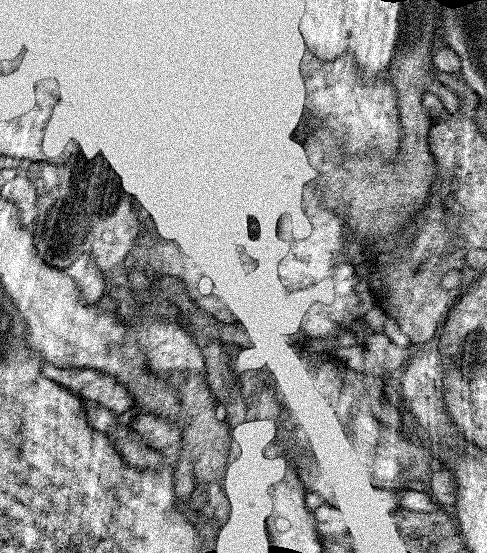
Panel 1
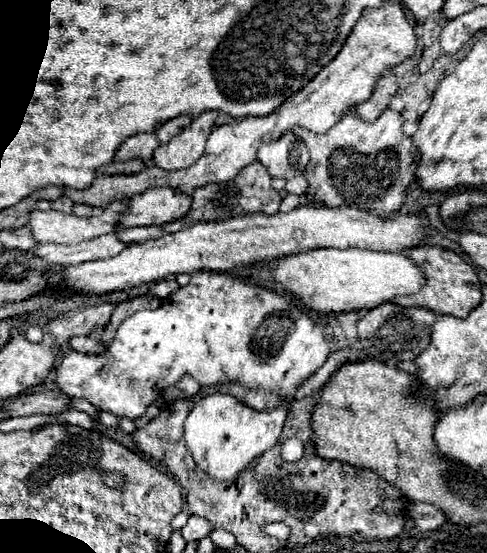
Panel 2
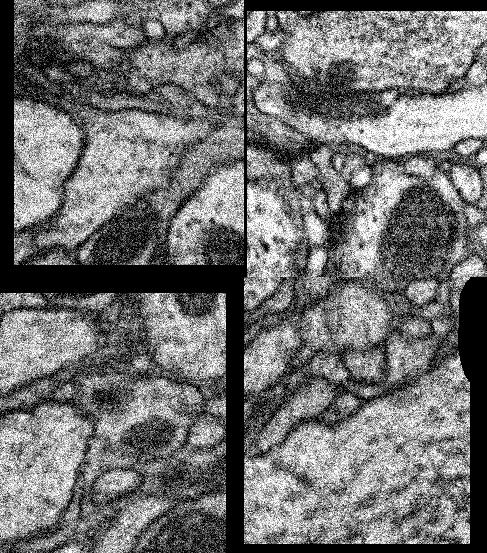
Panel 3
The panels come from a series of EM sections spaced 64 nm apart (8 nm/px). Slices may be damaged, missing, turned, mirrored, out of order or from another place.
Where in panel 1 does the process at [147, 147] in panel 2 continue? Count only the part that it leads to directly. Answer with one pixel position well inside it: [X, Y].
[135, 454]

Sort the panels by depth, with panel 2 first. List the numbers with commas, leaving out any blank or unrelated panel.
2, 1, 3

